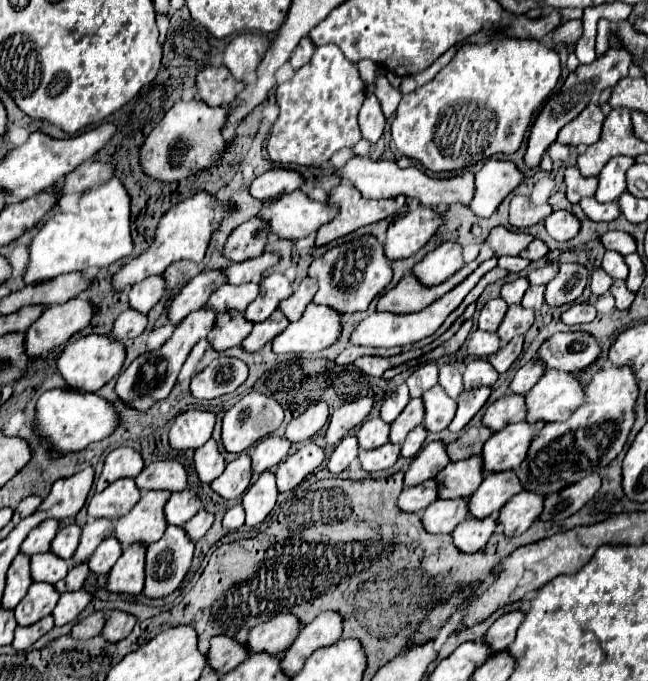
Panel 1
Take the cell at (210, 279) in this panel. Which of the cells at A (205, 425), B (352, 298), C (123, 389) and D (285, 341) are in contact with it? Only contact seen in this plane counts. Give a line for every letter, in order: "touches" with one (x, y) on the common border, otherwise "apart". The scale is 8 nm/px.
A: apart
B: apart
C: touches (190, 313)
D: apart

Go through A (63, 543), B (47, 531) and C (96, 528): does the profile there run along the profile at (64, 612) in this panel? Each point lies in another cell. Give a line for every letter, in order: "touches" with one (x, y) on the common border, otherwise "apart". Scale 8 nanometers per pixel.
A: apart
B: apart
C: apart

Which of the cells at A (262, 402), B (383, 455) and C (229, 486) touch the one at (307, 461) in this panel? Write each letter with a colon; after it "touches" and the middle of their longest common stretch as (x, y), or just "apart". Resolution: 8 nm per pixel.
A: apart
B: apart
C: apart

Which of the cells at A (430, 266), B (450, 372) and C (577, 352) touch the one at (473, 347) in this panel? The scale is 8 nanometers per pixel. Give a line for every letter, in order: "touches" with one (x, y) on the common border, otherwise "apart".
A: apart
B: apart
C: apart

